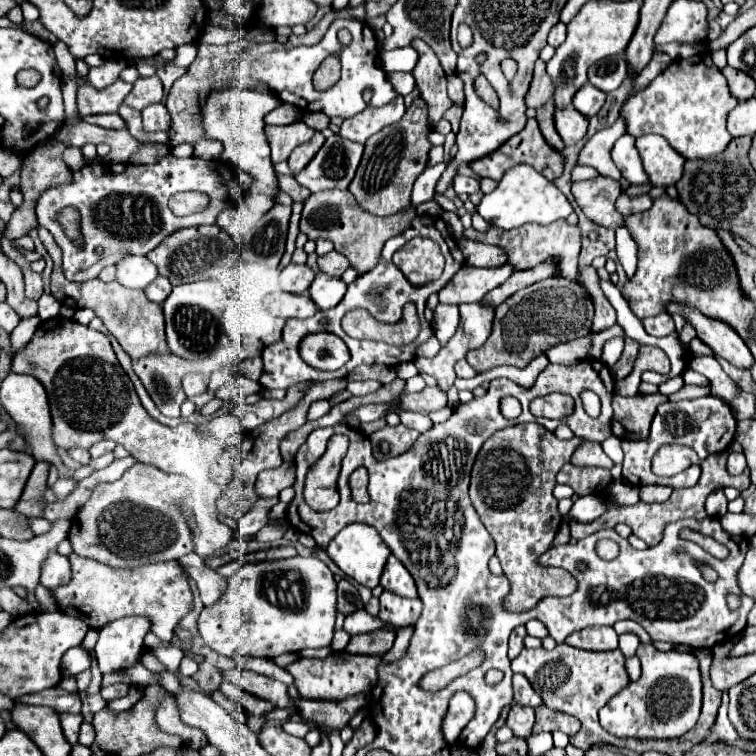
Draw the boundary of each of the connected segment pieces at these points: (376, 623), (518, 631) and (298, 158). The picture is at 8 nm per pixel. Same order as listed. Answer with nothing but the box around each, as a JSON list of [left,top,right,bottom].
[[344,610,386,636],[508,626,526,660],[288,130,324,174]]

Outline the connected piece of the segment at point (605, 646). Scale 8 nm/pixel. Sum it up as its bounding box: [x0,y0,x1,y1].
[566,626,618,650]

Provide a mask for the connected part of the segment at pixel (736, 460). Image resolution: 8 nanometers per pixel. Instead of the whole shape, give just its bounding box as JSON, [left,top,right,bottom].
[728,454,746,474]

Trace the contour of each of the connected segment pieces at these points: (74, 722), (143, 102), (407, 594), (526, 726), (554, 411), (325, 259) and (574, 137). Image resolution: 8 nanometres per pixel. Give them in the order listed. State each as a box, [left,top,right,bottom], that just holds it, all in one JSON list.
[[60,714,84,744],[126,76,164,110],[380,556,418,598],[508,704,534,738],[530,394,574,418],[318,250,350,278],[554,106,588,144]]

